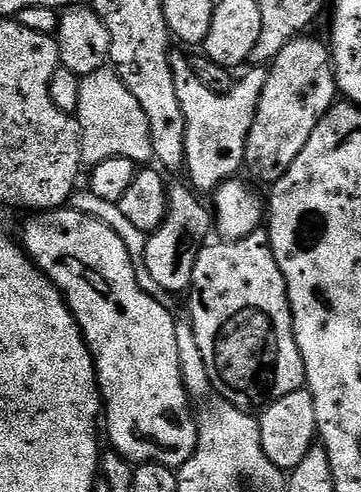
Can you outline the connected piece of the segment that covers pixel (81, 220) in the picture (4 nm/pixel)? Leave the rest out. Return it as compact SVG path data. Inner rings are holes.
M72 209L40 211L28 219L31 220L23 227L21 246L63 295L83 331L83 339L95 363L95 376L99 379L101 403L105 408L105 435L111 438L110 446L135 465L160 463L176 469L183 467L195 452L199 425L193 407L191 411L192 400L183 384L177 357L176 316L167 312L166 302L142 291L133 261L118 230Z

